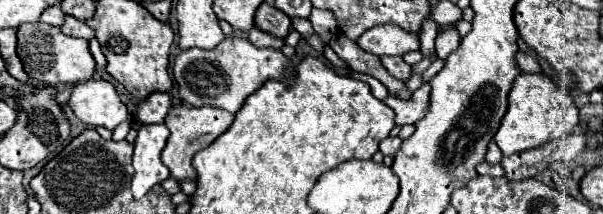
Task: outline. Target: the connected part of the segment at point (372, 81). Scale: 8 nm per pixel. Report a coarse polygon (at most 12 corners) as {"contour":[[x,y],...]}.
{"contour":[[353,73],[351,77],[369,83],[371,93],[377,99],[385,101],[389,89],[371,75]]}

